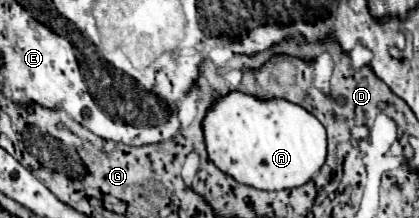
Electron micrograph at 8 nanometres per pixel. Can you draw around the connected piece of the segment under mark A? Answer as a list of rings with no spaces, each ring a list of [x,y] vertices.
[[[230,92],[204,118],[204,138],[210,160],[242,184],[260,190],[284,190],[306,184],[326,160],[326,130],[304,108],[286,102],[262,102]]]

